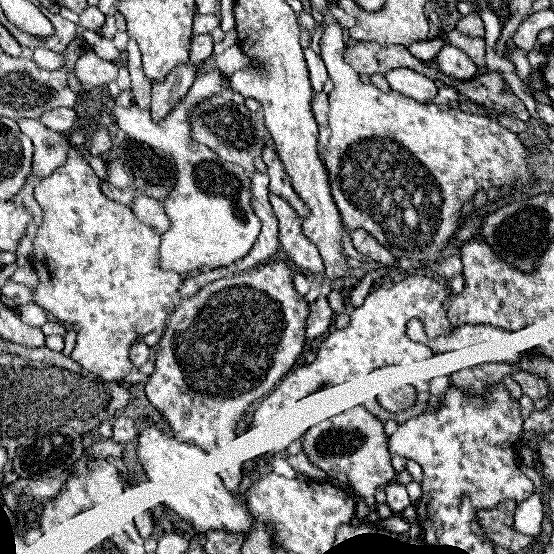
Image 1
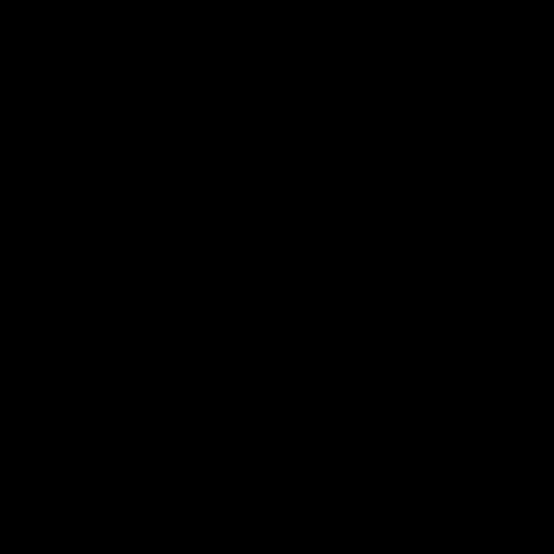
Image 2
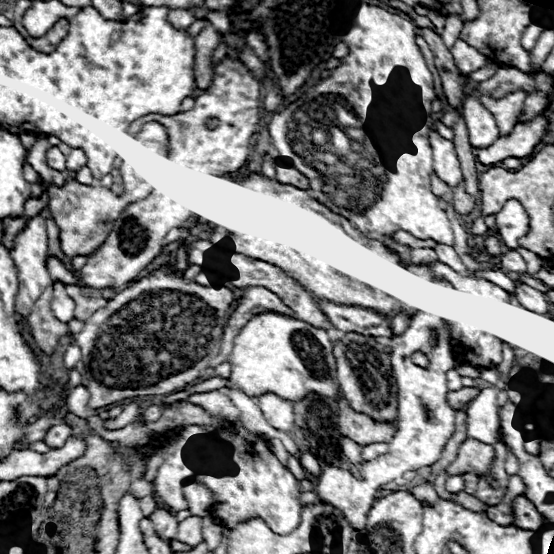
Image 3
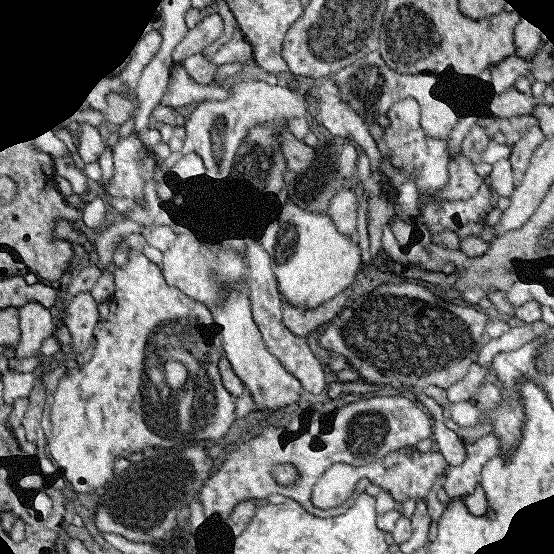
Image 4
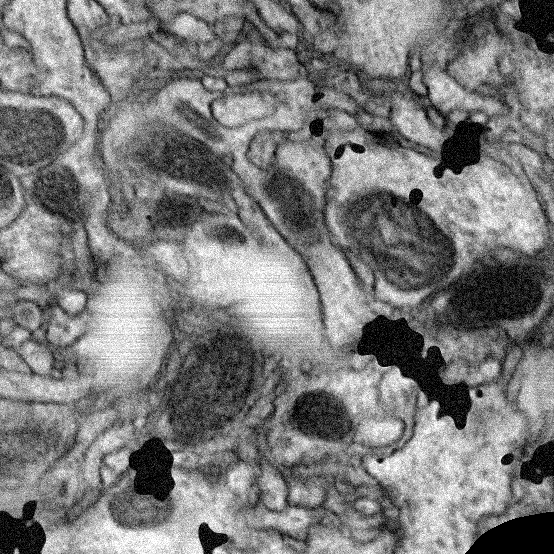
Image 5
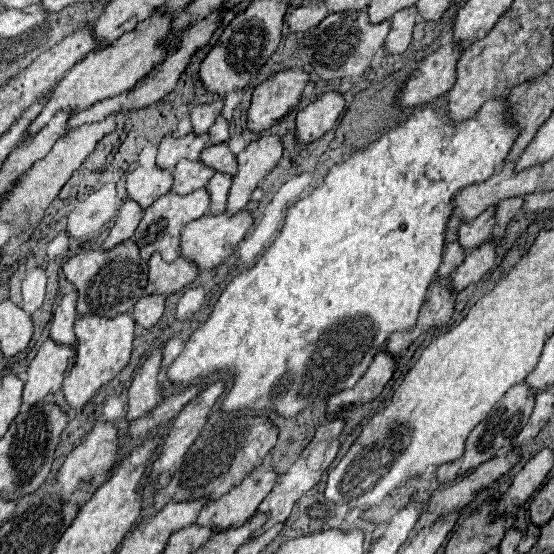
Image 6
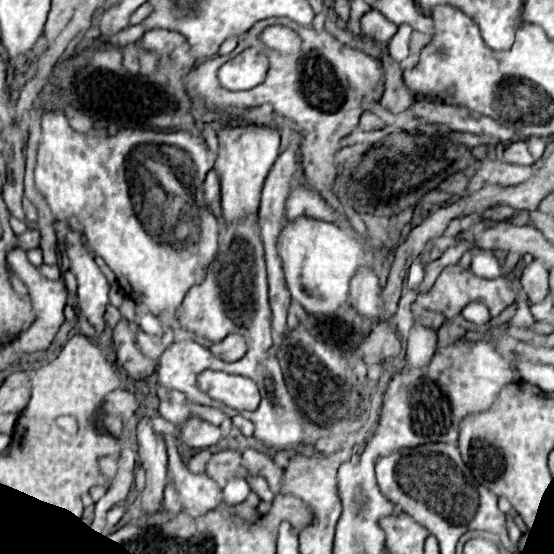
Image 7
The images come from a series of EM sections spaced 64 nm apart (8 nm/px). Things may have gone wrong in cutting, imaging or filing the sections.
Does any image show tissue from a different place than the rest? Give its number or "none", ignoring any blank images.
6

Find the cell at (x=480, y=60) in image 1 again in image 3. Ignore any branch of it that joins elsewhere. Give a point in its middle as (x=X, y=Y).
(x=508, y=110)

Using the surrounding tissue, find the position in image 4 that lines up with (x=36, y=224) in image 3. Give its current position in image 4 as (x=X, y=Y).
(x=451, y=492)

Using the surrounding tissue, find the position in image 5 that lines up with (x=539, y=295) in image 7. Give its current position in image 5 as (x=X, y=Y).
(x=28, y=349)

